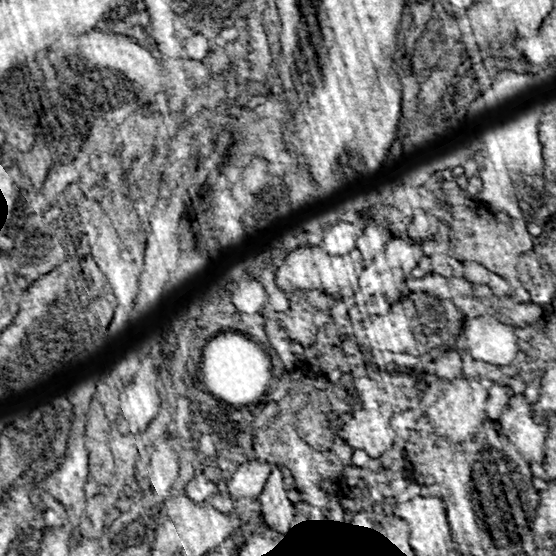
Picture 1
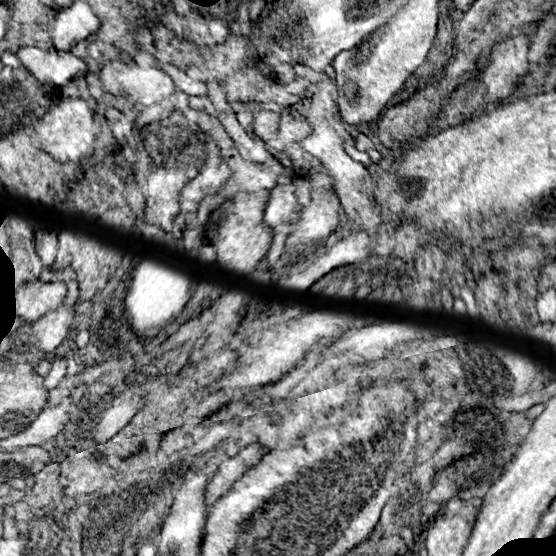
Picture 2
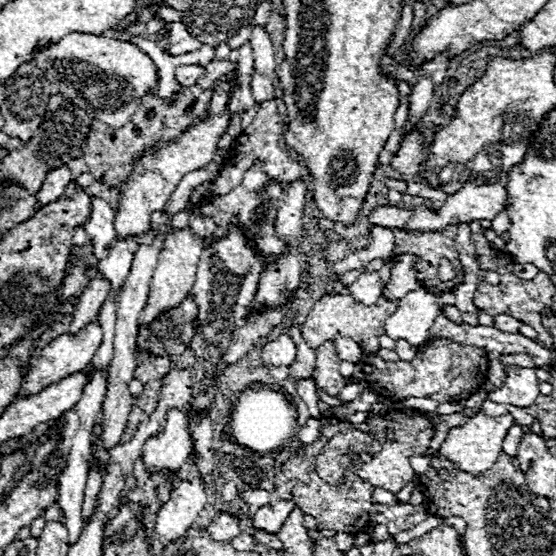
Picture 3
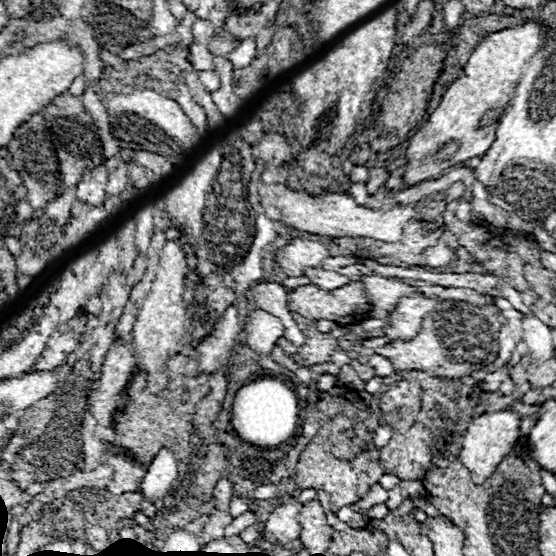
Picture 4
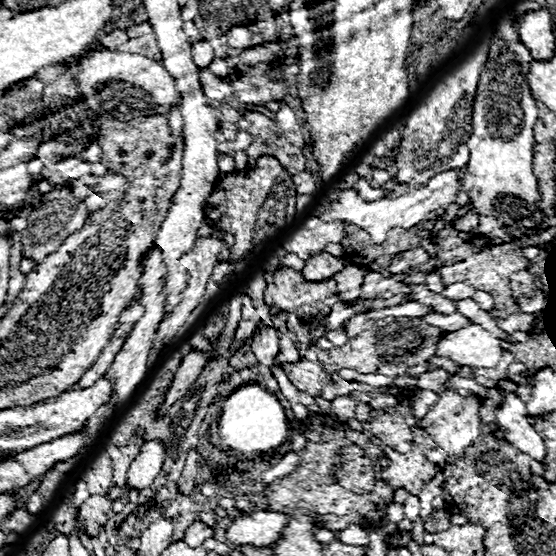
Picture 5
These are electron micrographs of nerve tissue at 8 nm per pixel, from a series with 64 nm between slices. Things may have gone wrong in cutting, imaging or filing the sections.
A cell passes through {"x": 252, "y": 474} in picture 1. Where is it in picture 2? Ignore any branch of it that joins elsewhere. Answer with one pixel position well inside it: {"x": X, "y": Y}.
{"x": 50, "y": 328}

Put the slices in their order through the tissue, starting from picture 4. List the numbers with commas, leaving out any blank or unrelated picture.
4, 2, 5, 1, 3

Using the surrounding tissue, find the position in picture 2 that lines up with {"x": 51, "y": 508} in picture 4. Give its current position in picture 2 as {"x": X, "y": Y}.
{"x": 53, "y": 546}

